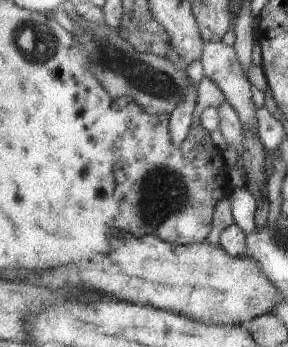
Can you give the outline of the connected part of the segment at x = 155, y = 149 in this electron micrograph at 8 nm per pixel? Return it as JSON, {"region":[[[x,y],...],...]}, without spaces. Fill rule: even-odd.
{"region":[[[116,97],[113,100],[114,107],[118,105],[118,109],[134,109],[134,123],[124,123],[122,125],[122,130],[118,132],[119,140],[117,143],[117,148],[114,149],[114,175],[116,175],[116,201],[118,201],[118,215],[116,215],[116,223],[120,225],[122,232],[128,232],[134,237],[144,237],[145,235],[156,235],[156,237],[163,238],[164,241],[178,243],[178,245],[194,245],[194,243],[202,243],[208,237],[208,233],[211,230],[212,213],[214,213],[214,207],[220,203],[220,199],[224,197],[229,197],[231,192],[230,185],[230,173],[229,167],[223,158],[223,153],[220,151],[214,143],[211,141],[211,135],[206,133],[206,129],[202,127],[201,123],[192,124],[186,139],[176,145],[174,139],[171,138],[170,129],[170,115],[158,115],[148,114],[142,106],[137,105],[134,99],[130,97]]]}

